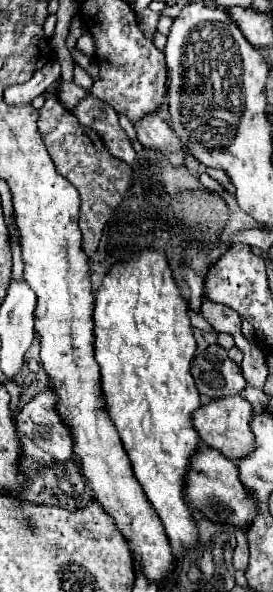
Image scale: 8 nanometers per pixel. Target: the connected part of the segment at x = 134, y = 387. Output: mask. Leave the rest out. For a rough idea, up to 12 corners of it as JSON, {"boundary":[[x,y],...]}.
{"boundary":[[162,250],[96,292],[94,356],[174,560],[202,402],[188,304]]}

